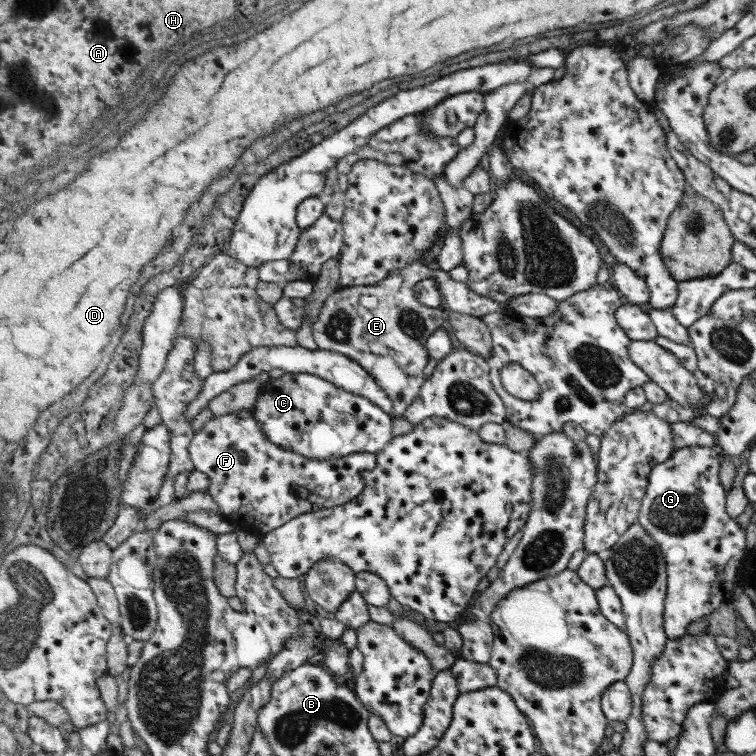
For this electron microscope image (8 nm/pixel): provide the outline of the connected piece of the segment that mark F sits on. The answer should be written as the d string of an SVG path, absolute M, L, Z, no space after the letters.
M253 409L213 416L195 433L189 451L196 470L210 478L208 491L219 504L219 513L235 530L261 536L305 514L357 499L366 487L365 476L377 466L375 453L309 460L289 451L269 440Z

